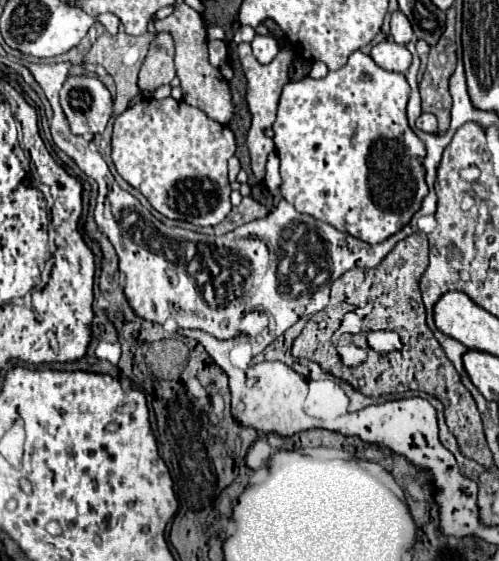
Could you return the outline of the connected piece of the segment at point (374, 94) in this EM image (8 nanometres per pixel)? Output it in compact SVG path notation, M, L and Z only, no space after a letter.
M362 51L352 53L342 69L330 71L324 79L304 77L286 83L272 127L276 153L280 157L280 193L284 199L300 213L312 215L370 245L382 243L406 227L428 195L426 169L422 169L420 161L426 157L426 147L408 125L408 95L410 85L402 73L378 67L372 57Z

